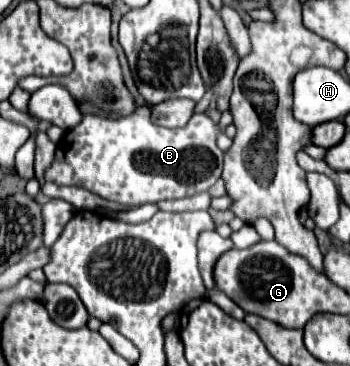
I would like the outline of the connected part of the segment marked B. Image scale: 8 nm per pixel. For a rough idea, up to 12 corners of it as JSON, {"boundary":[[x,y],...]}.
{"boundary":[[86,113],[46,181],[138,207],[210,189],[220,125]]}

